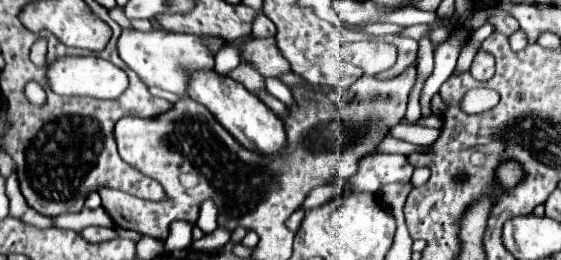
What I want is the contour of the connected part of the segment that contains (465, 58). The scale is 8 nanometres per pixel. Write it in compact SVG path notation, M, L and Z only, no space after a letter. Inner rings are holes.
M486 23L475 30L475 32L472 32L468 43L460 52L454 73L461 74L469 70L474 56L481 46L481 43L494 31L494 27L491 24Z

